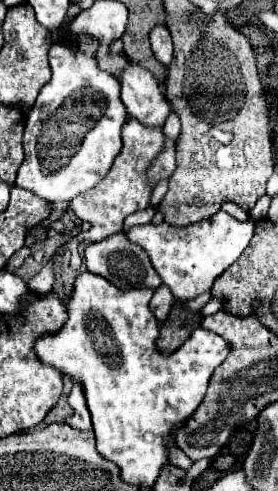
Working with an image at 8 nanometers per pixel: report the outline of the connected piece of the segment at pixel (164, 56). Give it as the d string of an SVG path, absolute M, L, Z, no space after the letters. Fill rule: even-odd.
M157 24L157 26L151 30L149 40L151 40L151 48L153 48L155 58L157 58L165 68L169 68L169 64L171 64L171 60L173 60L173 40L171 40L171 34L169 34L167 26Z

